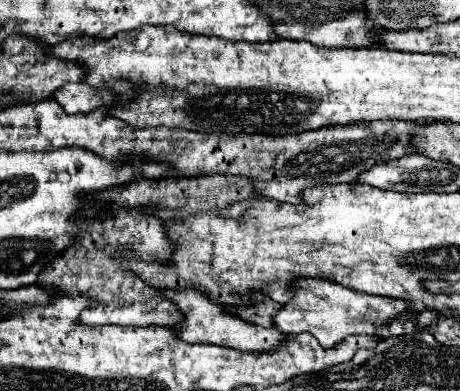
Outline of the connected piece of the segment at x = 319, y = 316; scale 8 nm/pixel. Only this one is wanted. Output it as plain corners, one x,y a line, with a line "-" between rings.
301,279
293,299
273,319
275,319
275,325
283,333
297,335
297,333
307,331
323,347
333,347
341,339
345,339
347,335
353,335
353,333
373,335
375,329
391,323
393,317
397,317
405,307
407,305
401,299
359,293
359,291
347,289
339,283
323,281
323,279

